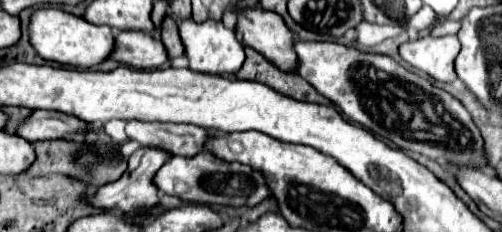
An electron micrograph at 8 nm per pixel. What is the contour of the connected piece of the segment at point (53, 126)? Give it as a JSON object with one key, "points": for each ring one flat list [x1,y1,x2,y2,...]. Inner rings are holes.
{"points":[[33,111,19,123,17,135,33,143,43,139,61,139,65,135,85,131,85,127,89,125,73,115,65,115,59,111]]}

